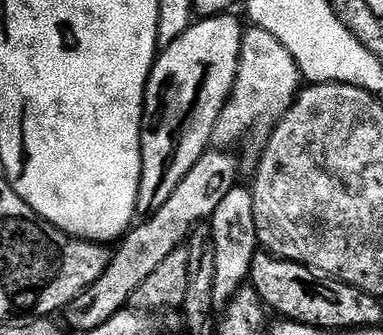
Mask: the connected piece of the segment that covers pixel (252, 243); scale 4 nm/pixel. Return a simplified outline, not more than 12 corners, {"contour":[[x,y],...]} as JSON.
{"contour":[[247,187],[222,198],[212,219],[214,302],[228,304],[258,251]]}

